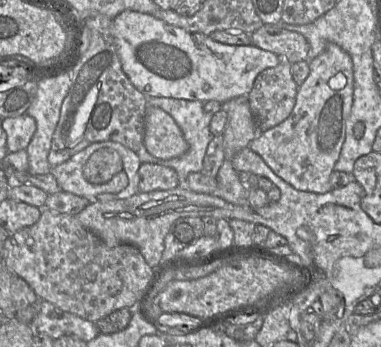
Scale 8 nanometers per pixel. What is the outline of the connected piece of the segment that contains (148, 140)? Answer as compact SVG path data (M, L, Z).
M154 106L146 109L143 144L152 156L163 160L178 158L189 147L173 118Z

